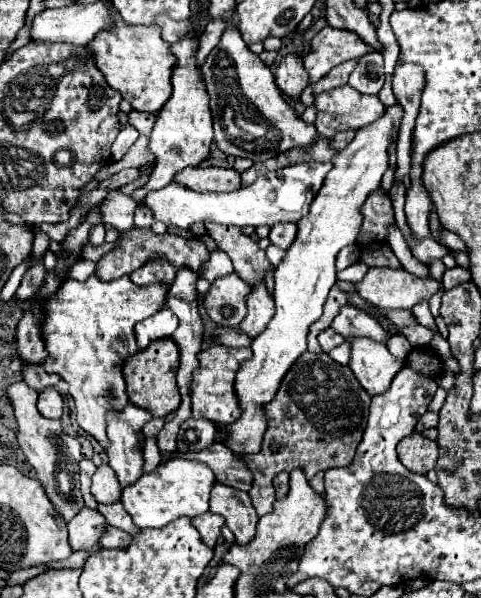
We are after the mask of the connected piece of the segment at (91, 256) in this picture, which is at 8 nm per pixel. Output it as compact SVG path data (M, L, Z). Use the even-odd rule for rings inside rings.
M117 241L113 243L104 242L101 246L95 247L91 243L88 243L83 247L81 256L84 259L98 262L98 260L100 260L104 254L112 250L116 244L118 244Z

